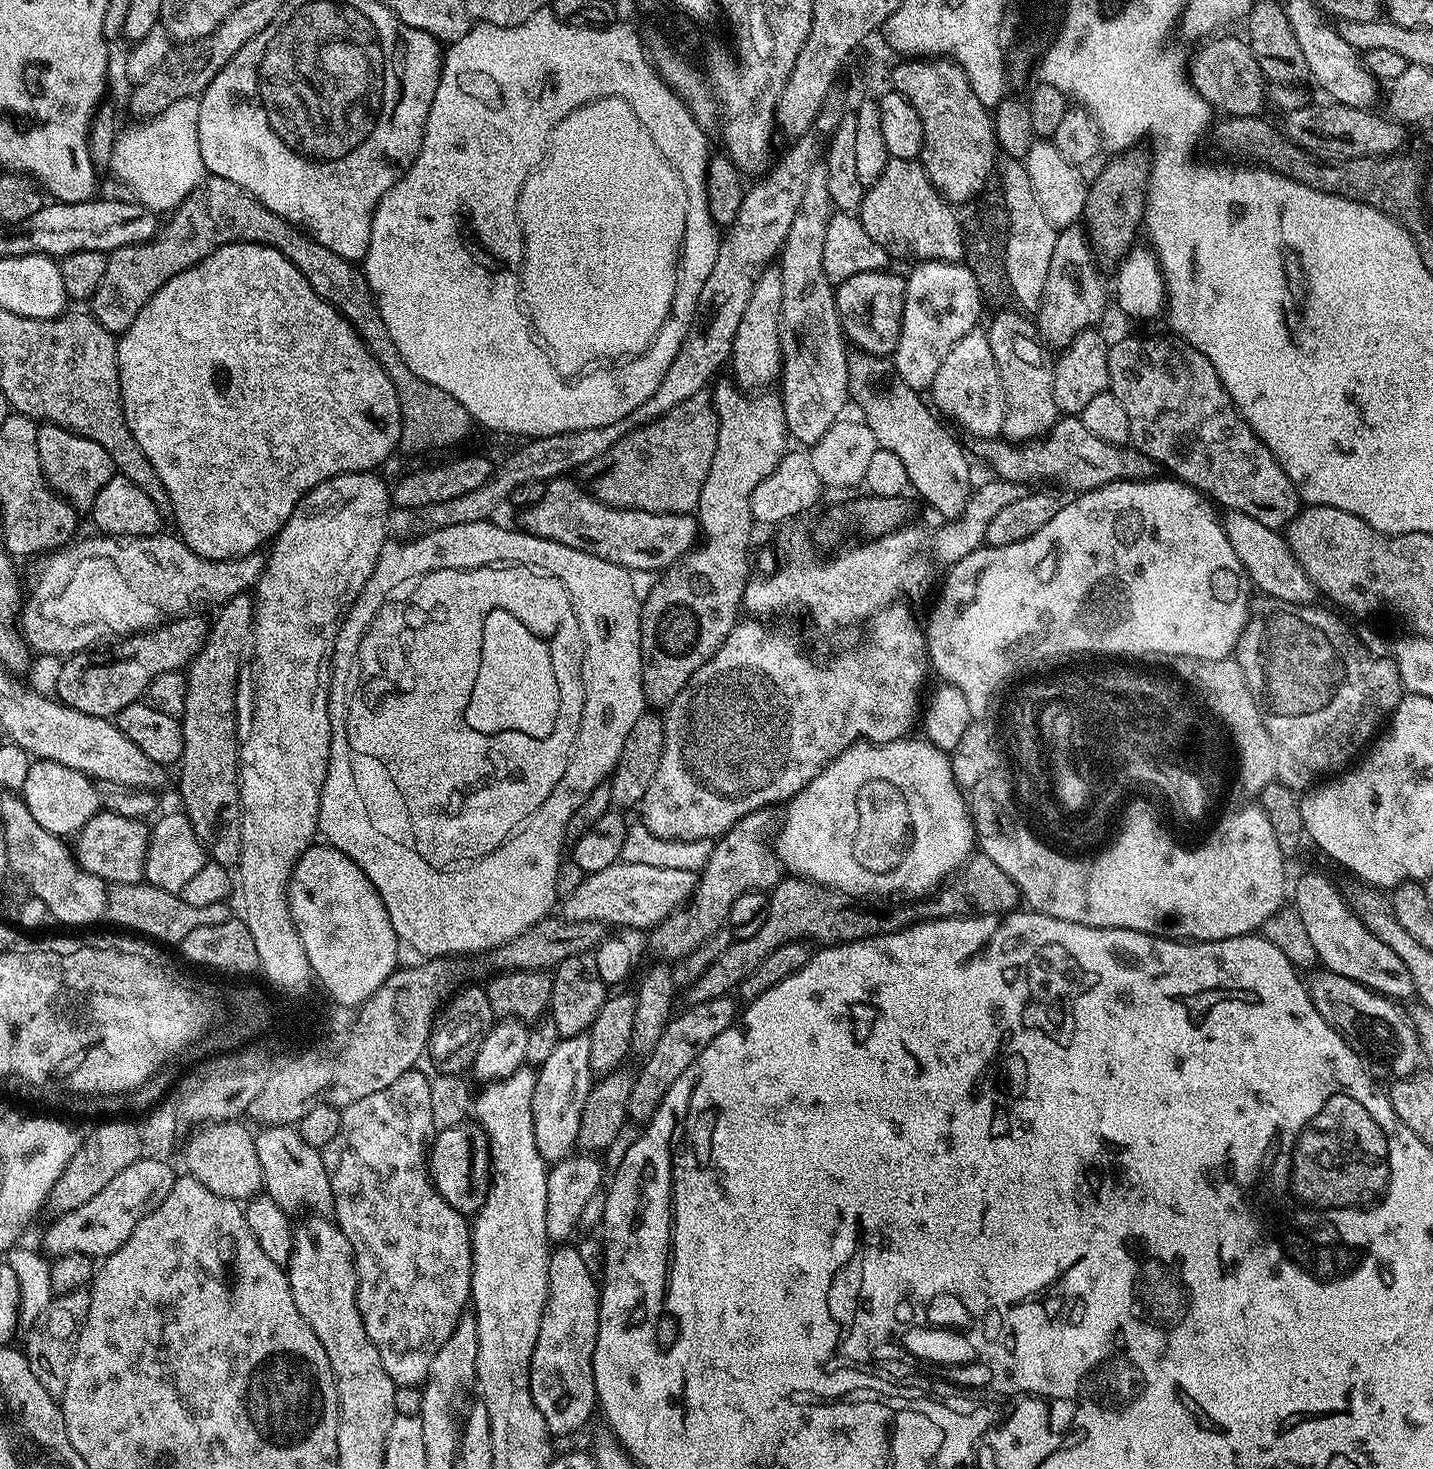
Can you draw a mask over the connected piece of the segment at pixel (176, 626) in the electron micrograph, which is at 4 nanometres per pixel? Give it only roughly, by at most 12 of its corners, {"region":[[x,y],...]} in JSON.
{"region":[[196,614],[67,657],[55,695],[115,717],[158,674],[183,669],[206,635]]}

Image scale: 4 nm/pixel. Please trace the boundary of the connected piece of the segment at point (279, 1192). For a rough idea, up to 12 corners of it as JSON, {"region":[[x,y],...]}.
{"region":[[287,1124],[255,1133],[263,1191],[331,1213],[323,1155]]}

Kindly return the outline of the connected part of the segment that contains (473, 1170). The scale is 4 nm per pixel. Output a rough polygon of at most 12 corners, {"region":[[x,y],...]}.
{"region":[[465,1122],[437,1131],[428,1175],[471,1217],[488,1193],[488,1135]]}

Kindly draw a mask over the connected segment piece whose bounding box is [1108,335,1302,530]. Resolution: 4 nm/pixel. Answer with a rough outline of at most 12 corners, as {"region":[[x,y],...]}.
{"region":[[1124,336],[1108,386],[1131,447],[1228,512],[1302,501],[1184,340]]}

